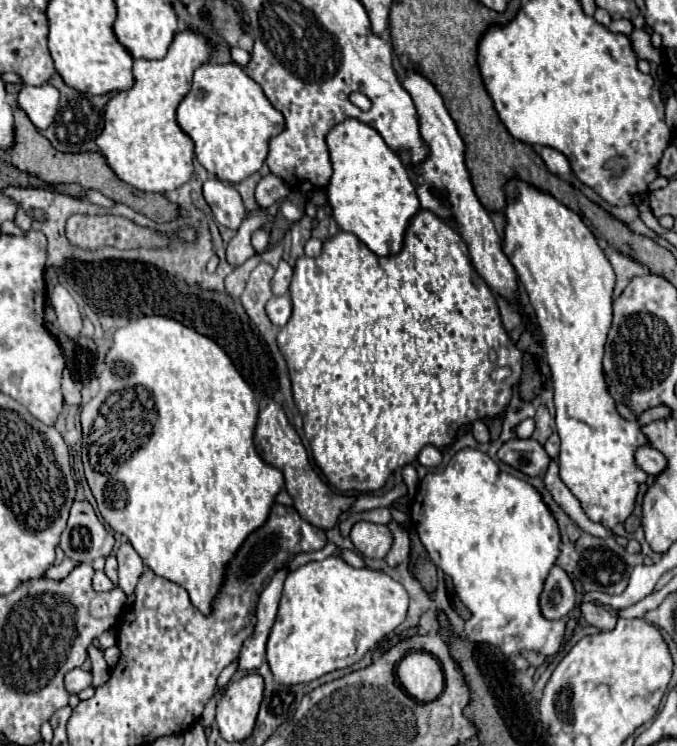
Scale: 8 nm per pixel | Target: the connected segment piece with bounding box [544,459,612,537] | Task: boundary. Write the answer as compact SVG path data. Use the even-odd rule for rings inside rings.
M554 459L550 461L550 467L548 467L546 477L544 477L544 483L546 483L548 491L552 493L554 501L556 501L584 531L588 531L588 533L592 533L592 535L596 535L596 537L610 537L610 535L612 535L608 529L604 529L604 527L598 525L598 523L592 523L592 521L584 515L578 499L576 499L576 497L570 493L570 489L562 483L562 479L560 479L560 475L558 475L558 463L556 463Z

